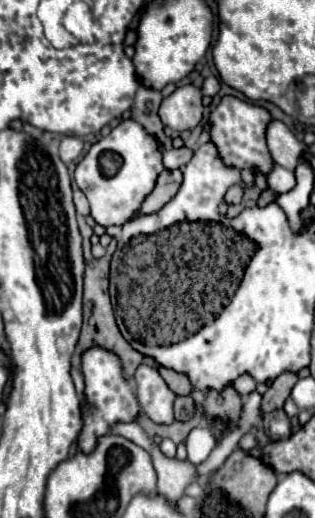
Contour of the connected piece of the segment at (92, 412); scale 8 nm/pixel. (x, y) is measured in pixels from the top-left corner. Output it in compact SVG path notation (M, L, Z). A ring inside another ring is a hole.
M100 345L88 347L82 353L84 375L84 401L82 401L82 431L78 435L78 447L82 453L92 453L98 447L100 437L112 433L116 423L132 423L142 413L142 407L134 395L132 383L126 379L120 357Z

